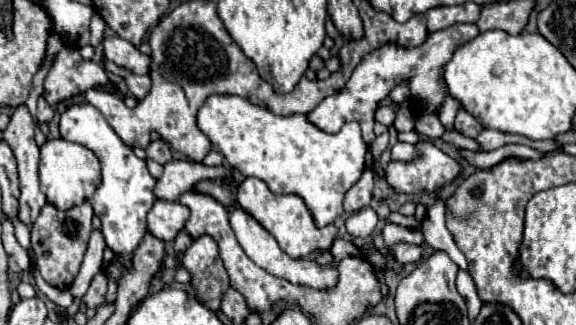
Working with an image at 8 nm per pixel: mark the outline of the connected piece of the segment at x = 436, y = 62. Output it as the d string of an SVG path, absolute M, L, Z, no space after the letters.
M456 23L448 29L442 31L434 31L430 33L430 37L414 49L404 49L404 47L396 47L396 45L382 45L380 49L372 51L370 55L366 55L362 59L362 63L356 67L354 75L350 77L350 81L346 83L346 87L326 99L322 99L322 103L318 103L318 107L314 107L306 119L310 119L310 123L314 123L318 129L326 131L326 133L338 133L340 127L348 121L356 121L362 127L362 137L366 141L367 153L365 156L365 166L372 166L372 141L374 141L374 111L378 107L378 101L382 101L384 97L388 97L388 93L402 81L408 79L410 81L410 91L412 91L412 99L420 105L422 113L434 113L438 105L442 105L440 109L440 121L446 129L454 131L454 115L460 109L460 103L456 99L450 97L446 85L440 81L440 75L444 71L444 65L450 61L454 49L464 43L474 39L480 33L480 29L476 25L470 23Z

